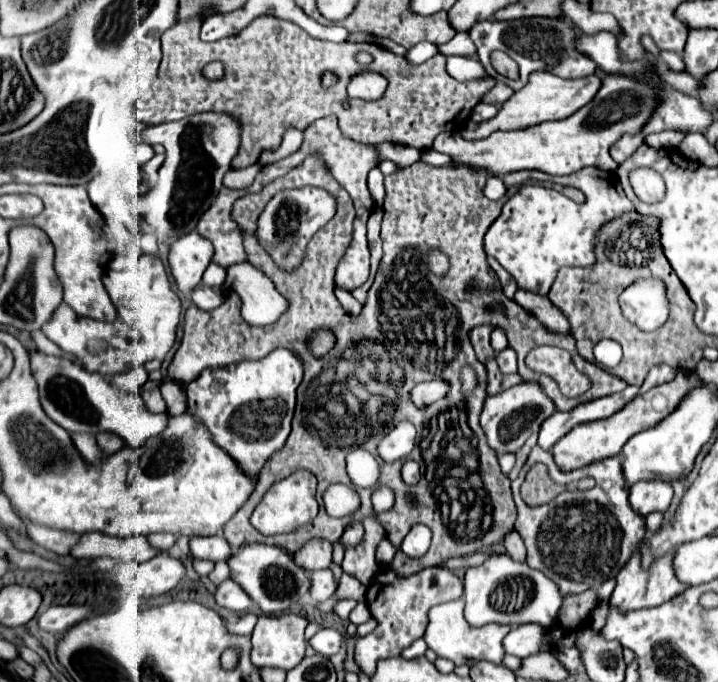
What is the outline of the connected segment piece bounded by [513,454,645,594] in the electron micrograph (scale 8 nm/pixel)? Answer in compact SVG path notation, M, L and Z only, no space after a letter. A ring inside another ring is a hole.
M529 454L529 460L527 460L527 464L523 466L519 478L513 482L513 498L515 498L515 504L517 504L517 512L519 512L517 522L515 522L515 530L521 534L521 538L523 538L523 542L525 542L525 548L527 548L527 564L533 566L535 570L541 570L543 574L547 574L547 578L571 578L571 594L581 594L581 592L585 592L585 590L589 590L589 588L593 588L593 586L599 586L599 584L615 578L615 576L621 572L621 566L625 566L625 562L631 558L637 542L645 536L645 520L639 518L639 516L633 512L633 508L629 506L629 492L627 492L627 488L625 488L625 480L623 480L623 476L621 476L621 462L619 462L619 458L613 456L613 458L605 458L605 460L591 462L589 466L583 466L583 468L589 468L589 476L595 478L595 488L585 490L585 492L563 492L561 496L557 496L557 498L551 500L549 504L545 504L545 506L535 506L535 508L527 506L527 504L521 500L521 496L519 496L519 486L521 486L521 482L523 482L525 474L527 474L529 466L531 466L531 454Z

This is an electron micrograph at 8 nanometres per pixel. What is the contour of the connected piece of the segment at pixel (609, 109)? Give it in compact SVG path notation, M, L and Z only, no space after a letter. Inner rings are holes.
M647 60L649 70L641 78L629 78L629 74L605 74L603 86L597 96L577 110L571 118L557 122L543 122L525 130L493 132L485 140L467 142L459 134L439 134L433 142L433 150L449 154L457 164L471 164L485 168L489 174L501 176L513 170L543 170L547 174L573 174L585 166L597 166L601 170L613 170L609 148L625 134L639 134L645 122L653 116L653 110L661 104L661 86L655 82L659 74Z

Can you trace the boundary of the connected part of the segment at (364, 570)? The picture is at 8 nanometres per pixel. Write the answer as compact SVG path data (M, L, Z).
M377 517L364 518L363 526L365 535L363 542L347 548L342 561L342 569L345 573L351 574L353 578L361 580L365 586L373 580L379 566L375 560L375 553L379 540L385 537L385 530Z

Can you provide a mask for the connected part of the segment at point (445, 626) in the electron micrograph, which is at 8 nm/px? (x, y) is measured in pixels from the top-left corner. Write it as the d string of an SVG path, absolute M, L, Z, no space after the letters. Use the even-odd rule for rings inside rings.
M453 600L447 604L433 606L429 610L429 626L425 632L425 642L427 646L439 656L453 660L457 666L461 664L473 664L479 660L489 660L493 664L503 664L505 658L505 648L503 640L511 632L511 626L501 626L501 624L487 624L481 628L473 628L467 624L463 618L463 600Z

